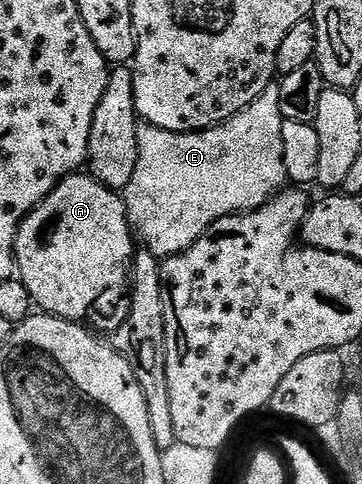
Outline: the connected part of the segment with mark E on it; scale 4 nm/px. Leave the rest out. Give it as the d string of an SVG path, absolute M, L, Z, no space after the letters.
M269 86L250 106L234 114L226 122L201 132L171 132L153 124L141 123L136 129L138 166L134 178L123 189L122 199L128 209L128 219L144 239L143 247L157 258L179 256L223 216L250 212L260 208L289 183L286 162L282 158L282 126L284 115L278 106L279 87Z

